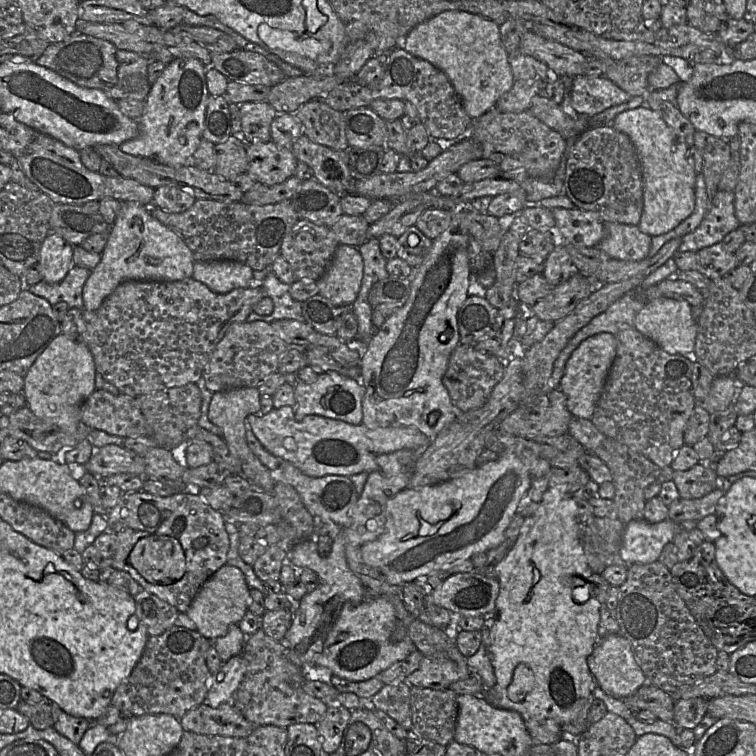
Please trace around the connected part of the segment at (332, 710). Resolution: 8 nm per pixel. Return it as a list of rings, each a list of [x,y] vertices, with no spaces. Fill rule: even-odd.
[[[331,706],[328,707],[323,718],[314,724],[324,753],[332,754],[338,749],[350,716],[351,711],[344,706]]]

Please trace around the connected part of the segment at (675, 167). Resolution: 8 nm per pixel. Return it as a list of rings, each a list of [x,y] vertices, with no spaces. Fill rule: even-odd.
[[[645,105],[619,113],[611,122],[611,126],[629,136],[640,161],[643,178],[643,211],[638,228],[651,237],[671,231],[689,217],[695,207],[696,173],[688,162],[687,144],[658,112]]]

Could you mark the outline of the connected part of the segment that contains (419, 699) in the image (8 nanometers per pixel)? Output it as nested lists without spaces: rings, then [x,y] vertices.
[[[410,686],[412,731],[416,738],[447,746],[454,740],[458,718],[457,693]]]

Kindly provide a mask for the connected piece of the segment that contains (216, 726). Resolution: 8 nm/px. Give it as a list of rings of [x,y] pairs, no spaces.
[[[233,702],[216,708],[203,703],[186,712],[179,720],[184,731],[202,735],[247,738],[256,728]]]

